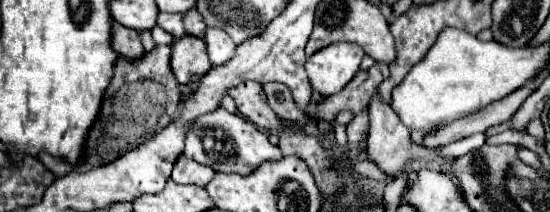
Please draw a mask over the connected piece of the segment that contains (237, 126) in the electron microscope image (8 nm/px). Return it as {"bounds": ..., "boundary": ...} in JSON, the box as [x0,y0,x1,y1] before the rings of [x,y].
{"bounds":[185,107,281,175],"boundary":[[[219,107],[213,113],[201,115],[193,127],[189,129],[189,135],[185,139],[185,157],[211,167],[217,173],[237,173],[237,175],[249,175],[249,171],[255,171],[259,163],[265,161],[279,161],[281,151],[279,147],[271,145],[267,135],[257,129],[253,123],[243,119],[241,115],[233,115]]]}

